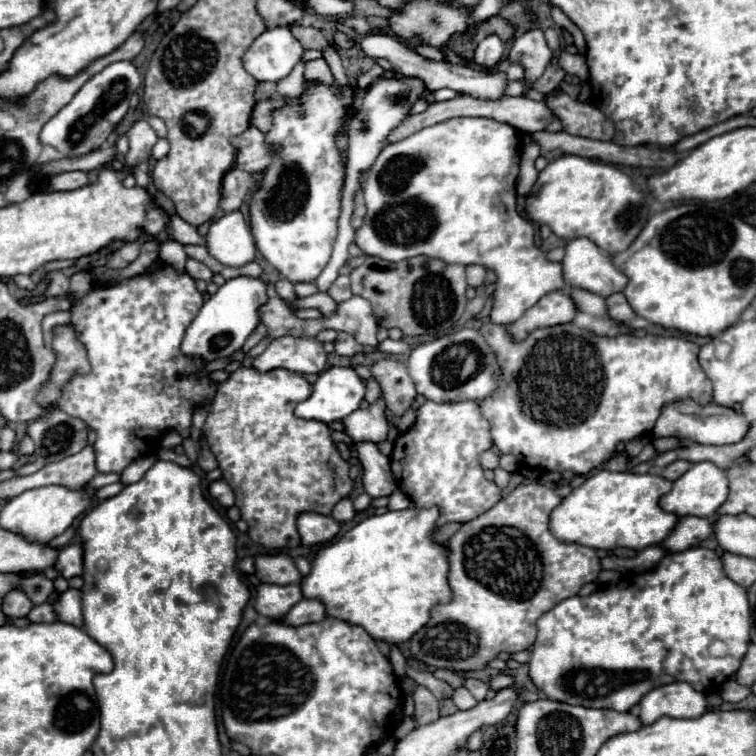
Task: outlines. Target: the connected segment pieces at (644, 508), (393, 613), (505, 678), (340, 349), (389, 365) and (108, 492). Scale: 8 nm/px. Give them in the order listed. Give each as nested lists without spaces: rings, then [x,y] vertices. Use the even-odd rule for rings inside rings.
[[[600,470],[552,510],[550,530],[562,542],[576,542],[596,550],[614,550],[618,546],[642,550],[660,544],[678,524],[676,514],[660,508],[660,498],[666,496],[670,488],[672,484],[662,476]]]
[[[406,508],[400,512],[386,512],[370,516],[348,530],[342,538],[328,544],[316,554],[310,576],[302,578],[302,594],[306,598],[320,598],[326,604],[328,616],[342,618],[350,624],[362,626],[372,638],[402,644],[410,640],[430,620],[430,610],[436,604],[450,602],[452,590],[448,584],[448,544],[438,542],[438,520],[440,508]]]
[[[500,672],[498,676],[492,676],[492,678],[488,680],[488,686],[490,686],[492,690],[502,690],[502,688],[508,688],[508,686],[512,686],[512,684],[514,684],[514,676],[504,674],[504,672]]]
[[[338,332],[336,342],[334,342],[334,352],[340,354],[340,356],[354,356],[358,352],[364,352],[364,348],[358,346],[358,342],[350,334]]]
[[[380,360],[372,364],[370,370],[380,382],[392,422],[398,422],[412,408],[412,402],[416,398],[414,382],[408,376],[406,364],[396,360]]]
[[[120,482],[104,486],[99,488],[96,493],[96,500],[105,500],[109,497],[113,497],[125,488],[125,484]]]

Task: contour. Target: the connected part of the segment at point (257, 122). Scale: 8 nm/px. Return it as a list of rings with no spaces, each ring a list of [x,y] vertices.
[[[270,98],[270,100],[264,100],[264,102],[258,102],[254,106],[254,112],[252,112],[252,124],[262,130],[262,132],[268,132],[270,126],[272,126],[272,118],[270,118],[270,112],[280,108],[284,104],[284,98]]]

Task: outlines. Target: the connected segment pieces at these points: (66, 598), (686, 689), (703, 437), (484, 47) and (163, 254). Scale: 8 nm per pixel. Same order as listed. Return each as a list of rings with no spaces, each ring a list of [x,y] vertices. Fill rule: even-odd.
[[[68,588],[60,598],[58,602],[54,604],[54,610],[58,610],[58,618],[62,622],[70,622],[74,626],[82,626],[82,592],[80,590],[74,590],[74,588]]]
[[[674,682],[650,690],[640,702],[640,722],[654,724],[662,716],[700,718],[706,712],[706,698],[686,682]]]
[[[680,400],[662,408],[662,414],[652,430],[652,436],[654,438],[678,436],[684,440],[700,442],[700,444],[734,444],[734,442],[740,442],[748,434],[748,430],[750,430],[748,418],[734,408],[726,408],[718,404],[700,406],[690,400]]]
[[[486,36],[478,46],[476,46],[476,52],[474,52],[474,64],[480,66],[480,68],[494,68],[504,56],[504,44],[498,36]]]
[[[168,240],[168,242],[164,242],[160,246],[160,260],[168,262],[168,264],[174,264],[176,270],[183,270],[186,258],[188,256],[186,256],[184,246],[180,242]]]

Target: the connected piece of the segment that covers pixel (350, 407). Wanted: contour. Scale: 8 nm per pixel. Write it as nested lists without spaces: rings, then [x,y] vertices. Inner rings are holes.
[[[328,368],[314,382],[310,398],[296,406],[296,414],[300,418],[320,420],[320,422],[326,422],[326,424],[330,424],[334,420],[344,420],[346,416],[350,416],[354,410],[360,408],[360,402],[364,400],[364,392],[366,392],[366,384],[356,374],[354,368]]]

